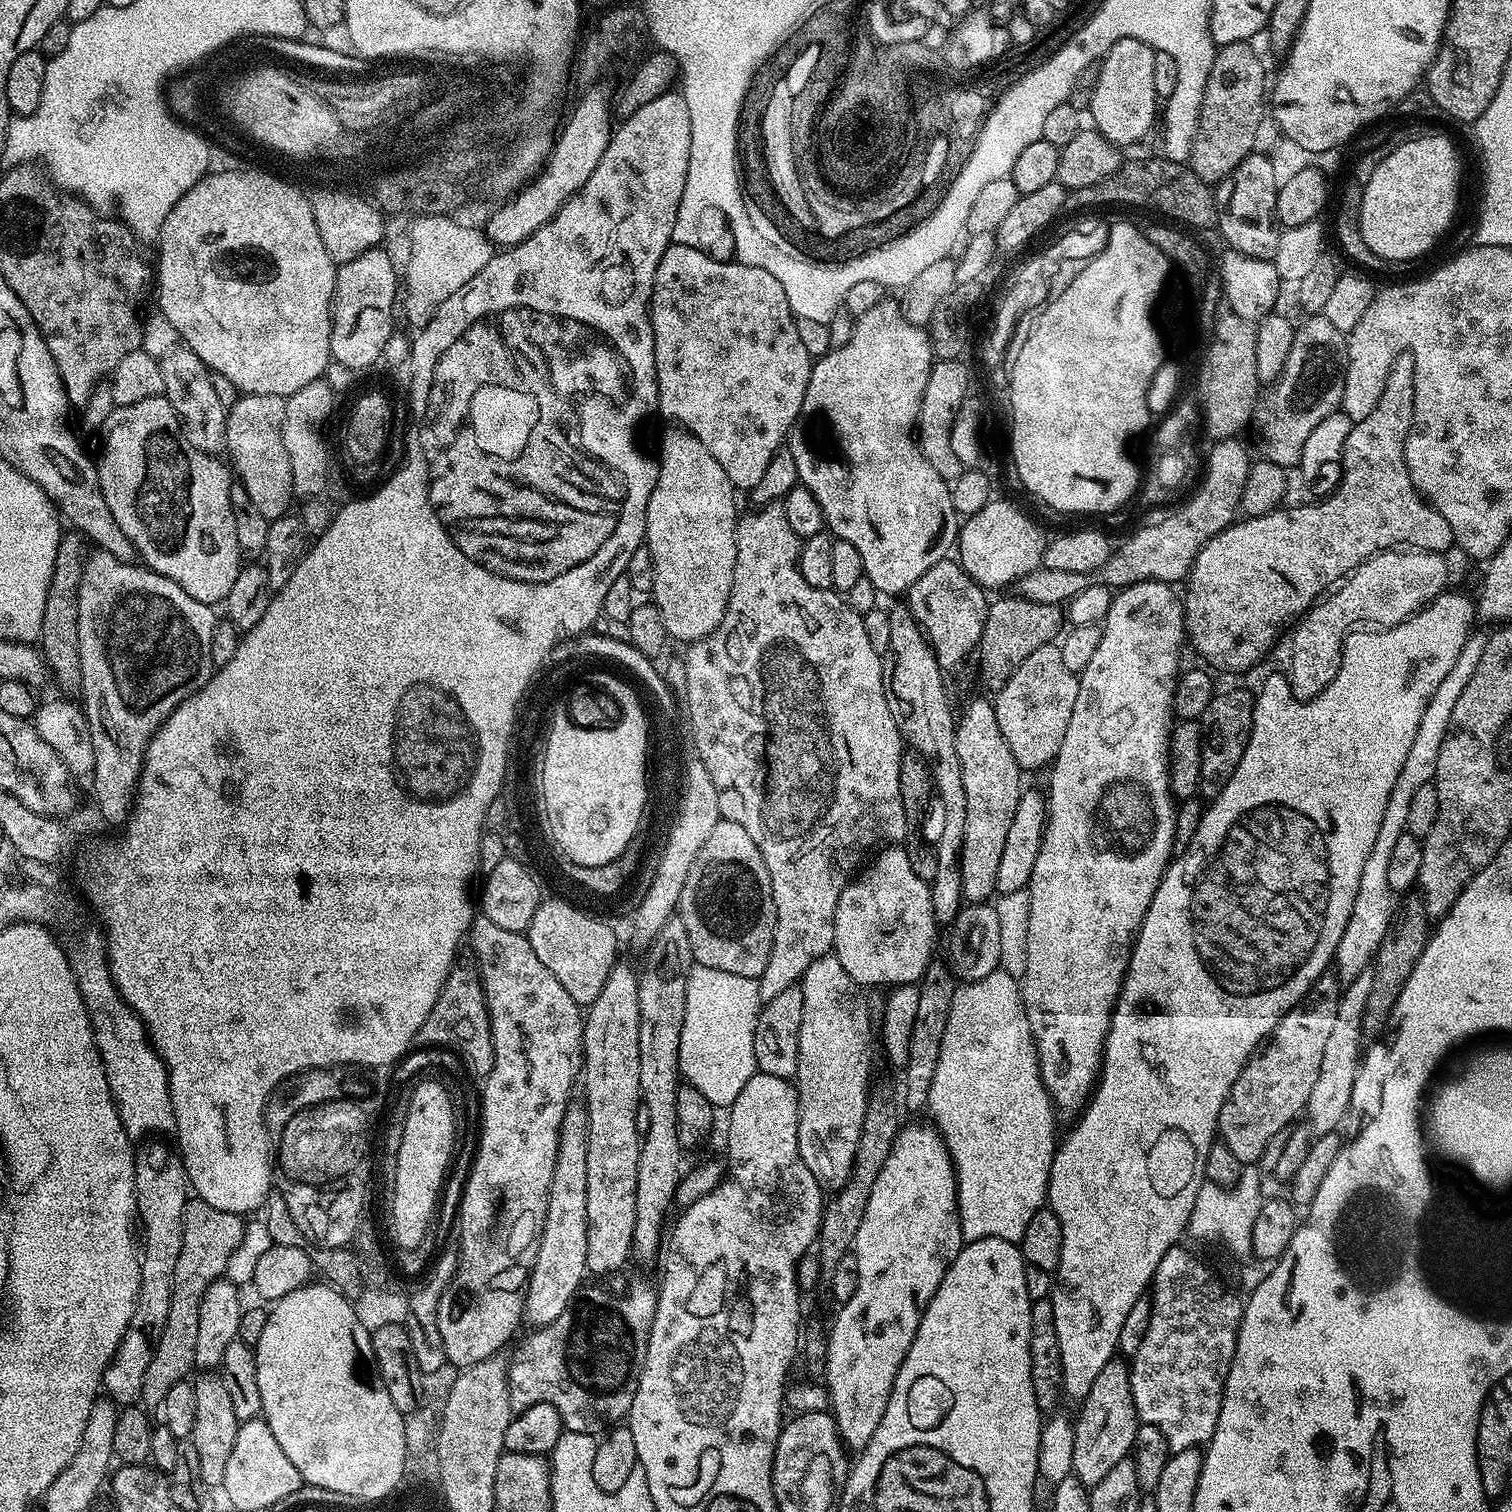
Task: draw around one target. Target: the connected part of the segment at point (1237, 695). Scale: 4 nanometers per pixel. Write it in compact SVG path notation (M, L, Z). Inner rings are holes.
M1232 688L1229 692L1217 691L1210 706L1206 706L1206 710L1200 715L1198 723L1202 738L1202 770L1198 792L1201 797L1216 797L1226 786L1226 782L1230 782L1230 774L1234 774L1238 762L1242 762L1242 754L1250 738L1255 705L1251 691L1248 693L1244 688Z

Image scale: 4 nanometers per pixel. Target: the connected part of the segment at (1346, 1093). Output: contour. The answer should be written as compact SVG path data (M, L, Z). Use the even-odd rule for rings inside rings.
M1371 971L1358 974L1358 978L1347 981L1340 994L1338 1015L1334 1017L1334 1027L1326 1041L1322 1053L1322 1063L1318 1070L1318 1079L1314 1081L1314 1090L1308 1099L1306 1123L1313 1133L1335 1132L1341 1126L1344 1115L1352 1108L1354 1094L1354 1078L1360 1069L1362 1047L1360 1040L1365 1039L1362 1026L1362 1014L1366 1014L1366 998L1370 998ZM1308 1116L1308 1117L1307 1117Z

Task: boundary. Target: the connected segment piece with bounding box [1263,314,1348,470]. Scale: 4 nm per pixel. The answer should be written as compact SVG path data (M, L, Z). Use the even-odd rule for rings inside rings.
M1312 314L1305 320L1308 321L1297 330L1292 340L1280 389L1272 396L1276 416L1270 417L1264 428L1263 455L1286 470L1299 465L1302 446L1306 446L1306 438L1310 438L1314 426L1341 407L1348 369L1345 333L1334 330L1333 324L1323 314Z

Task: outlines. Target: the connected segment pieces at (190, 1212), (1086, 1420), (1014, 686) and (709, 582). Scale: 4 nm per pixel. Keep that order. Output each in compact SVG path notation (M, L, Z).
M199 1198L189 1199L188 1205L185 1206L184 1221L182 1222L182 1250L178 1250L178 1266L174 1266L174 1274L172 1275L170 1314L166 1314L164 1327L155 1337L152 1361L146 1370L146 1382L142 1382L142 1400L145 1405L160 1405L170 1391L170 1386L174 1386L178 1381L185 1379L189 1375L188 1371L193 1371L196 1351L198 1350L198 1312L202 1302L202 1294L206 1294L206 1290L214 1280L221 1279L227 1273L230 1254L234 1254L234 1250L238 1250L244 1237L245 1223L244 1216L226 1210L218 1210Z
M1113 1358L1102 1366L1098 1378L1090 1386L1090 1394L1086 1394L1079 1405L1080 1413L1074 1416L1074 1458L1072 1459L1072 1470L1085 1486L1091 1486L1102 1482L1118 1462L1129 1459L1132 1446L1136 1442L1136 1429L1138 1427L1138 1417L1134 1398L1130 1390L1130 1368L1123 1359Z
M1053 642L1038 646L1038 650L1034 650L1034 654L1030 654L1030 658L1026 658L1026 662L1022 662L1022 666L1014 670L1014 674L1010 674L1006 686L995 693L998 727L1002 729L1002 738L1006 738L1006 746L1010 746L1010 754L1014 754L1014 762L1018 762L1020 769L1040 768L1043 764L1045 767L1056 759L1062 746L1062 738L1066 738L1066 726L1070 726L1070 714L1074 714L1074 701L1078 698L1079 685L1079 675L1065 666L1059 643Z
M683 426L668 427L672 428L666 429L664 437L660 440L658 482L650 494L650 502L646 506L646 530L644 531L644 539L647 548L650 550L650 558L654 562L654 582L652 583L650 596L656 608L662 614L662 622L666 626L669 637L673 641L684 640L683 642L691 642L693 640L703 640L704 637L712 635L712 631L720 625L724 617L724 611L728 608L730 586L734 582L734 562L736 561L737 493L733 489L730 478L726 478L726 470L722 470L722 466L718 466L717 460L714 459L714 454L710 454L710 450L706 450L706 446L702 446L702 442L698 442L698 438L694 433L689 432Z

